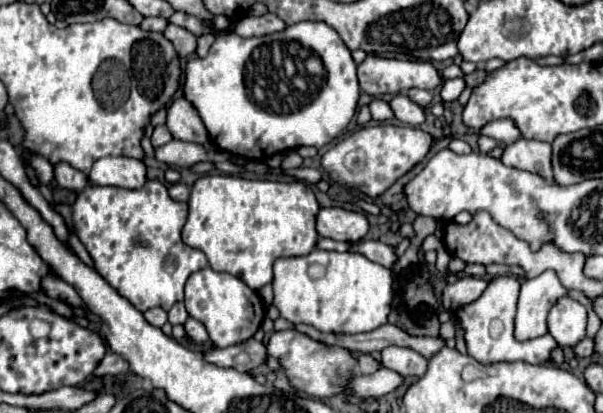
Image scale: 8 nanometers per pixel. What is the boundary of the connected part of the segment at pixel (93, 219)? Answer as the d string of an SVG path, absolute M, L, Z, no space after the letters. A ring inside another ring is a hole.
M148 179L140 189L118 189L118 187L86 187L76 203L72 205L72 219L78 239L88 249L96 271L138 311L152 307L170 309L176 301L184 299L186 279L208 265L208 259L202 251L188 247L180 239L180 231L186 223L188 205L170 199L168 189L158 179Z

